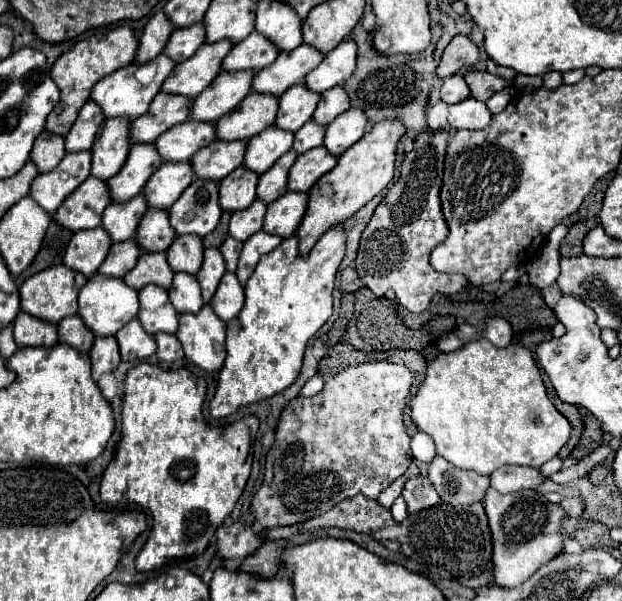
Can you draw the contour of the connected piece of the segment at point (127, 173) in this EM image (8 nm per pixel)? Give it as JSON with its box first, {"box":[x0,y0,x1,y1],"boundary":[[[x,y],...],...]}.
{"box":[106,145,160,203],"boundary":[[[132,145],[124,167],[106,181],[112,201],[124,203],[136,197],[160,163],[154,145]]]}

